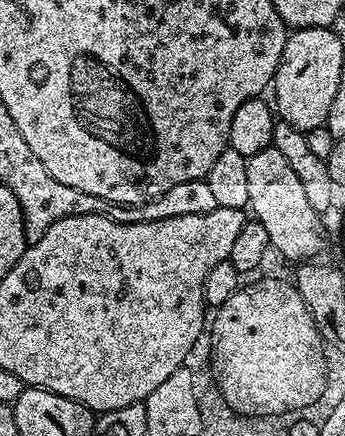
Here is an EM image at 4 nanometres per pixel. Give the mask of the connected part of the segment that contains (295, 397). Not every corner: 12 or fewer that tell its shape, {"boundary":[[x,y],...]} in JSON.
{"boundary":[[293,281],[243,285],[213,311],[224,400],[313,407],[326,350]]}

